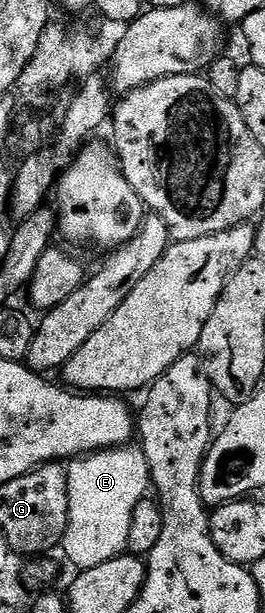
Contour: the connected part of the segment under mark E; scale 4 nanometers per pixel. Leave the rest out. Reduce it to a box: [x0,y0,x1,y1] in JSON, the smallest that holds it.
[60,445,152,571]

